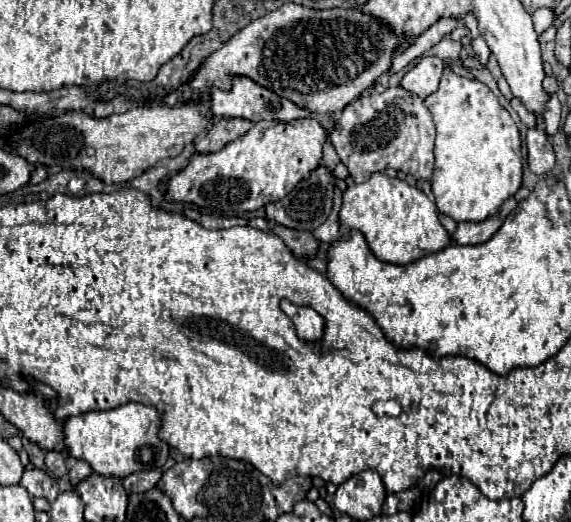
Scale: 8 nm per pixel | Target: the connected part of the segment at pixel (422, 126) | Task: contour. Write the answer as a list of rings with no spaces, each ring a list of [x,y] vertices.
[[[401,86],[387,88],[383,94],[371,94],[367,98],[353,100],[339,114],[329,140],[355,182],[365,182],[373,172],[383,172],[385,168],[411,174],[417,180],[431,178],[435,160],[435,124],[431,112],[423,104],[423,98],[407,92]]]

